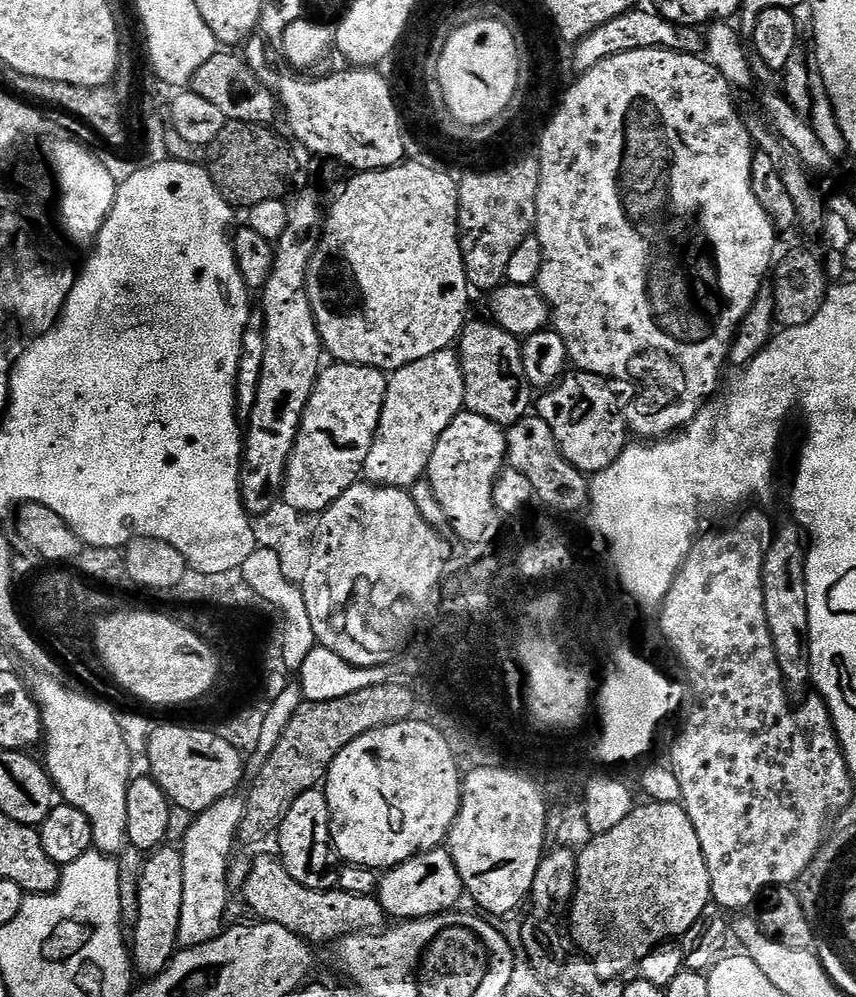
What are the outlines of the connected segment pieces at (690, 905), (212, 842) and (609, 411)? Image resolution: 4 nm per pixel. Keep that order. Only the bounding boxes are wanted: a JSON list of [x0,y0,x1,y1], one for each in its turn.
[[570,802,712,980],[178,794,245,948],[538,370,626,474]]

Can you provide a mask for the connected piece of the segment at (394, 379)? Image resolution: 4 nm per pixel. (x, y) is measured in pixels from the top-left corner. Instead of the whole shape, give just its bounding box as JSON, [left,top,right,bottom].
[362,350,465,489]

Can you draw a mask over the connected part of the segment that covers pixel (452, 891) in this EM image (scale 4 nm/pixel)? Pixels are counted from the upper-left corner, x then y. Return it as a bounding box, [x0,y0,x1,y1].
[378,846,464,922]

